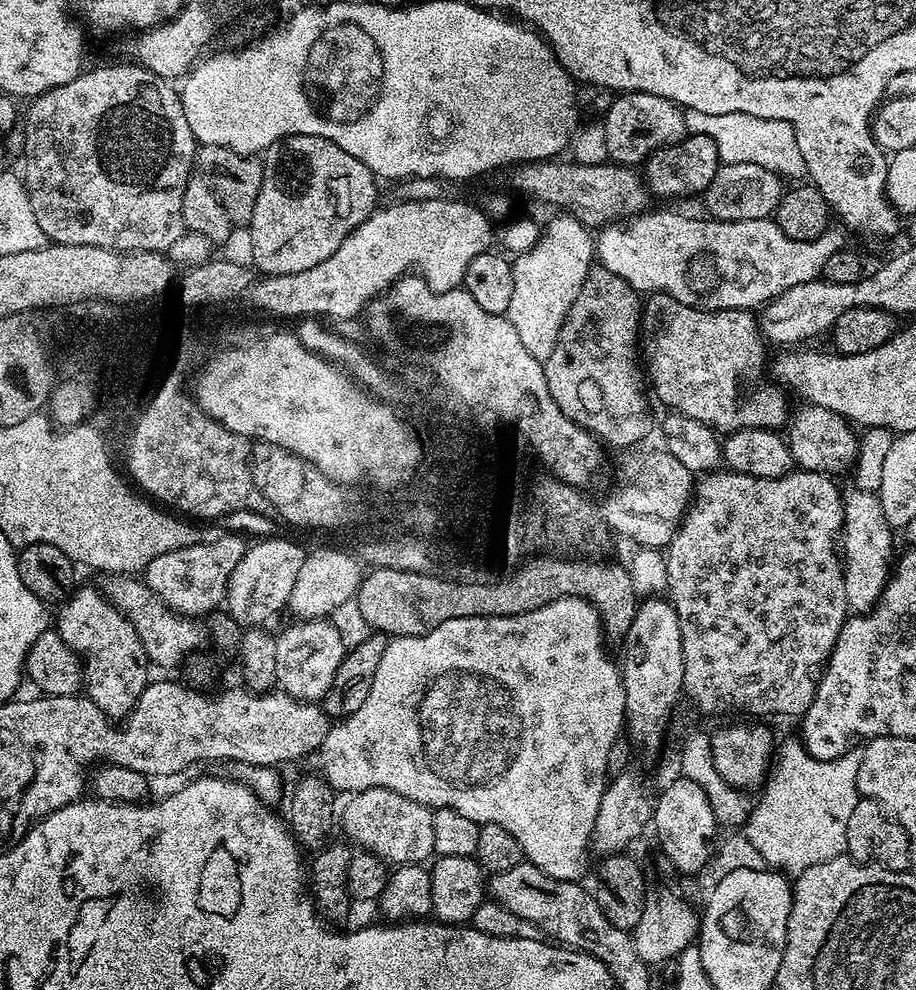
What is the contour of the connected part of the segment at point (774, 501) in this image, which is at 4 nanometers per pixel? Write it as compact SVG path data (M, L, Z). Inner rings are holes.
M713 470L701 475L695 481L690 503L683 516L675 525L668 549L662 552L664 580L668 583L666 599L678 620L680 641L682 642L682 662L684 663L683 695L700 712L708 716L724 716L727 712L749 712L749 717L796 716L801 717L810 706L812 695L816 692L816 681L828 662L828 656L838 642L838 634L850 615L842 560L832 551L837 551L838 537L844 527L844 500L841 489L836 489L833 477L827 472L806 472L793 470L778 478L758 478L731 470Z

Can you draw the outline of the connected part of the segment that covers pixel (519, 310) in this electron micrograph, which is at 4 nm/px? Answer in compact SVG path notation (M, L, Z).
M556 214L556 217L544 228L544 233L535 237L534 243L529 248L532 256L527 256L525 252L519 253L512 260L512 273L514 274L514 294L510 294L510 306L506 317L518 332L521 342L526 350L532 352L536 357L543 357L551 353L552 347L556 345L556 340L560 336L560 327L564 324L564 319L568 317L568 311L576 297L586 274L586 267L590 260L590 232L585 225L581 224L575 216L567 214Z

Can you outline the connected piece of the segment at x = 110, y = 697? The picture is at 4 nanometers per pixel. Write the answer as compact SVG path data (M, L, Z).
M99 587L80 588L57 610L54 631L62 638L64 645L71 648L82 661L82 688L92 699L94 706L98 706L98 710L102 710L110 718L127 716L142 690L150 683L150 661L132 623L108 601Z

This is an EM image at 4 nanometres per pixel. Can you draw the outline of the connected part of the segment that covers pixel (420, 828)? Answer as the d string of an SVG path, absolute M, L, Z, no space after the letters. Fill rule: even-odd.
M371 788L365 792L358 792L349 800L352 801L345 808L343 805L339 813L338 824L339 827L344 827L345 834L349 836L347 839L357 849L371 852L389 866L424 864L433 859L433 809L385 788Z

